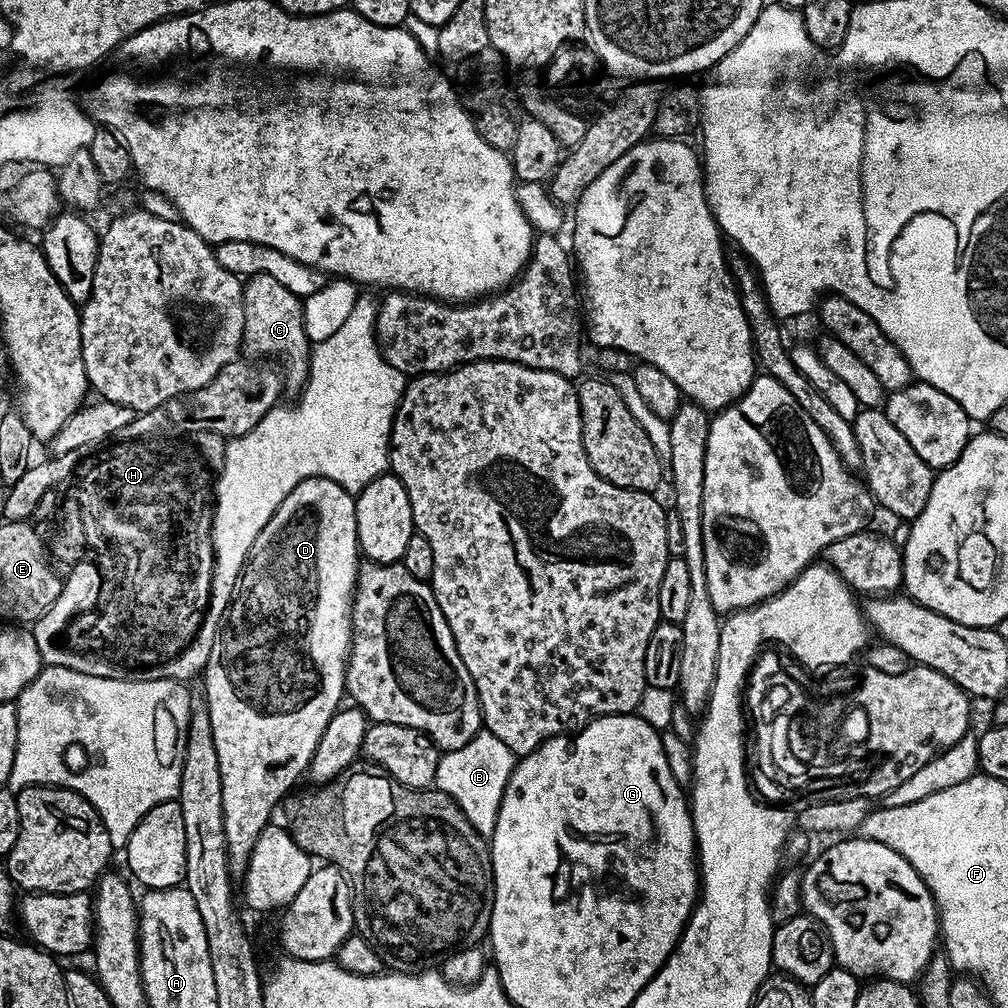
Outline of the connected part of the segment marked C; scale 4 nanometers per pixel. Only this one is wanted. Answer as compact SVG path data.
M270 274L249 276L244 285L244 343L245 353L256 358L288 356L288 372L284 376L285 389L299 394L308 380L310 341L304 329L304 305L301 297L295 296Z

